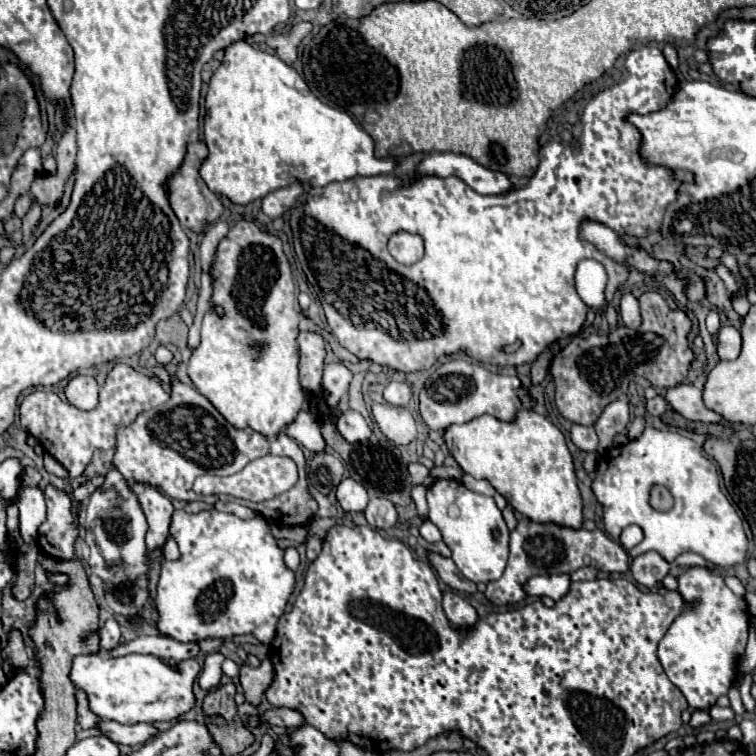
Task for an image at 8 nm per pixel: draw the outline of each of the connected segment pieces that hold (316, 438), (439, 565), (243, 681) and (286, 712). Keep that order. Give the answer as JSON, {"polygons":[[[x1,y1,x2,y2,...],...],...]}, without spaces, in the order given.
{"polygons":[[[300,411,300,415,296,417,296,423,292,423,292,427,288,427,286,435,292,437,294,441,298,441,302,447,306,447,312,453,326,451,326,441,318,429,318,423,306,411]],[[430,553,430,563,436,569,436,573,440,575,440,579,446,585,450,585,452,589,462,591,462,593,476,593,476,583,464,579,464,575,460,575,460,571,458,571,458,567,456,567,456,563,452,559]],[[264,659,260,663,260,667,256,667,256,669,250,665,240,667,240,685,244,687,246,701,254,707,258,707,262,703,264,691,270,687,272,679,274,679,274,669,272,669,270,659]],[[278,707,278,709,270,709,262,715,264,723,268,725,278,725,278,727,290,727,290,729,298,729,302,727,304,715,298,709,288,709,288,707]]]}

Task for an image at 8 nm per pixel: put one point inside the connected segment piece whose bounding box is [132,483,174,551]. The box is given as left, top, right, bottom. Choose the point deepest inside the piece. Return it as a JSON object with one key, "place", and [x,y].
{"place":[158,509]}

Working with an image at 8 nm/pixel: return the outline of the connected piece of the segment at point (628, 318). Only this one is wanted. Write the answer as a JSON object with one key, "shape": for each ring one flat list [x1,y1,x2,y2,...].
{"shape":[[626,293,620,301,620,315,622,315,622,323,630,329,636,329,642,323,640,317,640,309,638,309,638,299,632,293]]}

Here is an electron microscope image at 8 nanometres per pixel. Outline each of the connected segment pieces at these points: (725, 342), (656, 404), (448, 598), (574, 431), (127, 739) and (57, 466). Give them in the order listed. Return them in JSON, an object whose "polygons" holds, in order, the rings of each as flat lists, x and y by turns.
{"polygons":[[[726,325,718,331,718,355,720,359,736,359,742,349,740,331,732,325]],[[656,395,654,399,650,399,650,401,646,403,646,409,648,409,650,415,662,415,668,407,670,407,670,405,668,405,668,401,664,399,664,395]],[[444,593,442,607,444,607,446,617,450,619,450,623,458,629,474,625,476,619,478,619,474,607,464,597,456,595,456,593]],[[572,425,570,429,570,439,572,443,586,451,586,453,596,453,596,447,598,447,598,435,594,431,594,427,584,427,584,425]],[[100,721,100,731,108,739,112,739,114,743,118,743,118,745,130,745,130,747,140,747,150,737,156,735,156,729,150,723,122,725,122,723,112,723,112,721]],[[49,453,44,455,44,467,49,473,55,474,59,478,68,477,66,469]]]}

